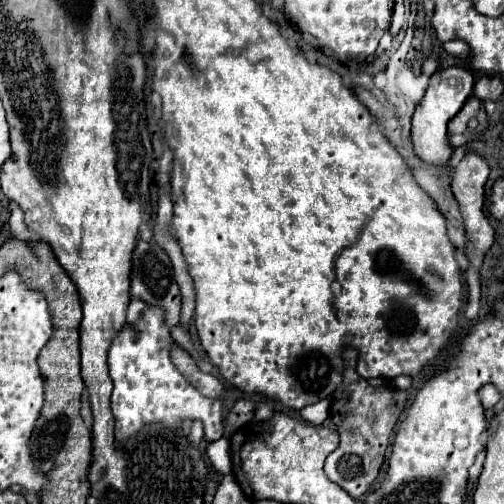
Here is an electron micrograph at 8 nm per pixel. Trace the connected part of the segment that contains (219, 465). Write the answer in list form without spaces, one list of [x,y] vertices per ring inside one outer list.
[[[221,437],[213,443],[207,445],[207,459],[211,463],[211,467],[215,469],[215,473],[219,475],[229,475],[231,473],[231,445],[229,445],[229,437]]]

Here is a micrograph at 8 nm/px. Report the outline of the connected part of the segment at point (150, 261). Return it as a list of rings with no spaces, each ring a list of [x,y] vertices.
[[[137,239],[137,245],[133,251],[133,267],[131,267],[131,297],[139,297],[149,305],[159,305],[169,309],[169,325],[179,323],[181,291],[173,275],[173,265],[161,245]]]

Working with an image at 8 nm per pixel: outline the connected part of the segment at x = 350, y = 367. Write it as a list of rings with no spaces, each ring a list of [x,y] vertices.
[[[347,349],[343,357],[345,357],[343,383],[333,393],[333,401],[329,409],[329,415],[341,435],[341,443],[327,457],[325,473],[333,483],[343,487],[351,497],[359,499],[371,489],[373,481],[381,471],[381,465],[385,461],[385,451],[389,447],[389,437],[403,413],[407,397],[405,397],[405,391],[399,391],[399,389],[387,389],[387,387],[373,389],[365,379],[361,379],[355,371],[355,363],[357,363],[355,349]]]

